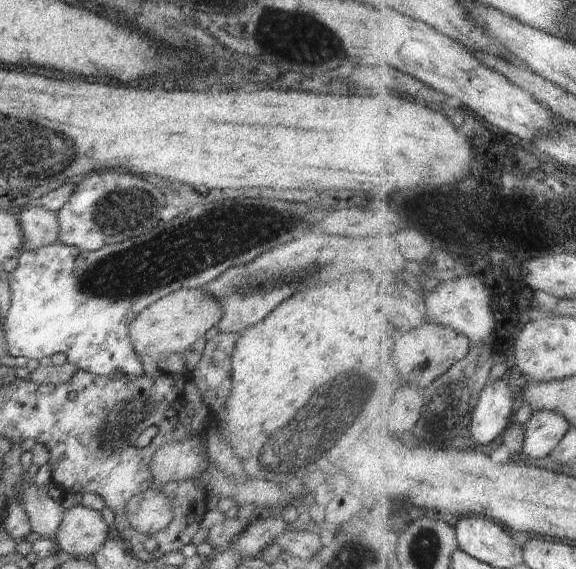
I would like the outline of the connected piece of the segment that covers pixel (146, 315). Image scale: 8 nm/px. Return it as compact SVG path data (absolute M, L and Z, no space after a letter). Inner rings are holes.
M182 288L170 295L162 297L136 315L128 329L128 337L132 339L132 347L140 361L160 361L168 355L183 354L192 344L200 339L206 331L220 324L222 305L204 288L189 290Z

